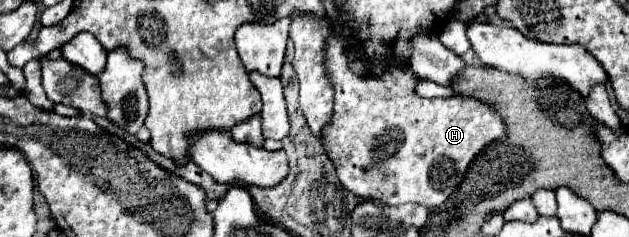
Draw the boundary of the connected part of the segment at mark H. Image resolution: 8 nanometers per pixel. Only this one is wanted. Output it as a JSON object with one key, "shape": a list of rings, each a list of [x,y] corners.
{"shape":[[[332,34],[326,40],[324,68],[330,86],[334,88],[334,112],[322,132],[324,152],[332,160],[340,182],[364,200],[374,200],[388,206],[416,202],[426,208],[436,208],[444,204],[448,196],[462,184],[464,172],[472,158],[486,144],[504,136],[504,122],[498,112],[474,98],[418,96],[414,90],[420,78],[410,70],[410,66],[390,66],[382,78],[356,76],[348,68],[346,42],[338,34]]]}

